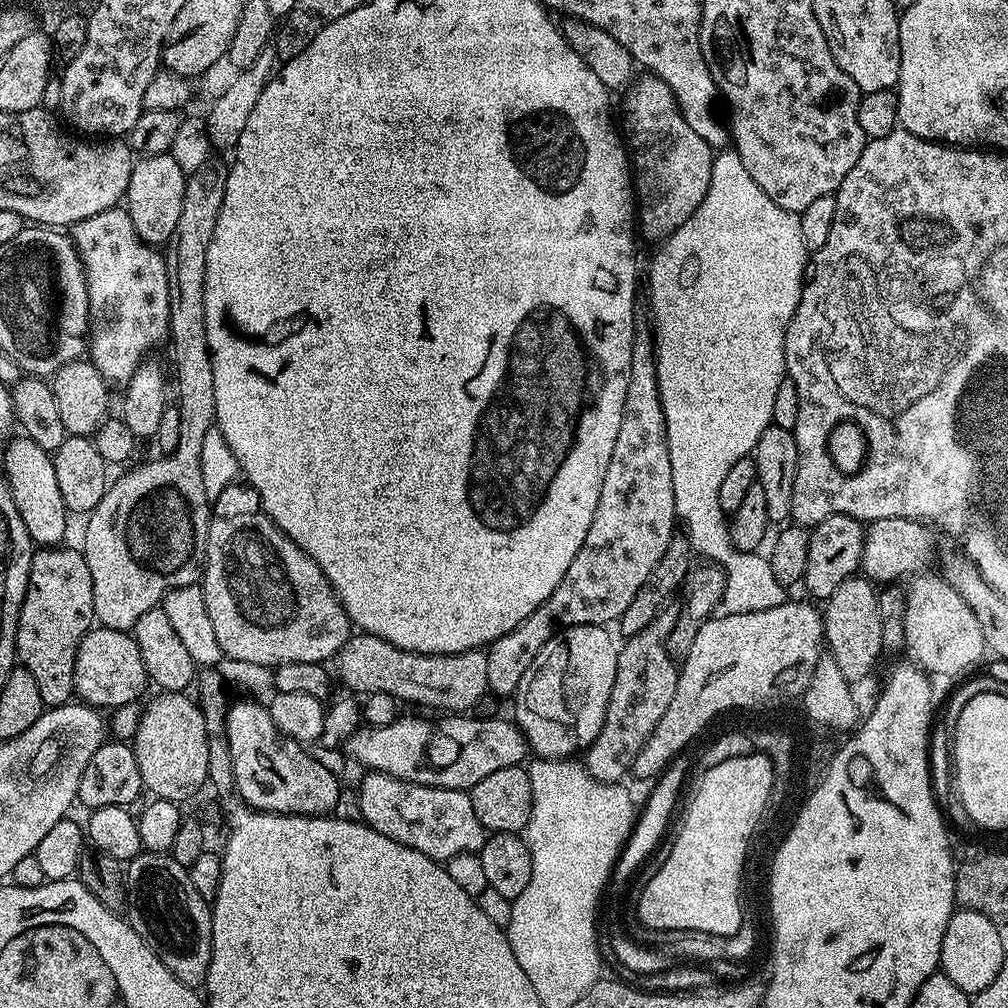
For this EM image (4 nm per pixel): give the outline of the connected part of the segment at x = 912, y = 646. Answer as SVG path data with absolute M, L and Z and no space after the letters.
M928 574L913 575L912 585L906 588L902 643L908 647L909 657L933 677L960 676L985 655L982 626L951 585L939 575L924 575Z

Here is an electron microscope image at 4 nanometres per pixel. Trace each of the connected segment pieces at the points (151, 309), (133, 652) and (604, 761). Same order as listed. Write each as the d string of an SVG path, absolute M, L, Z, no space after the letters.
M124 206L102 210L90 218L82 218L78 223L71 225L70 235L76 246L76 253L84 264L84 277L88 283L90 339L87 351L90 353L92 365L102 373L109 385L127 385L134 370L138 370L138 366L144 363L151 353L148 351L168 340L170 298L165 253L159 247L146 243L136 233L134 222L130 222L130 214Z
M103 626L93 627L82 638L74 674L75 695L97 710L115 710L127 704L135 704L141 699L139 696L143 694L144 687L150 684L146 666L142 666L138 642L132 637L131 631L119 632Z
M669 602L638 634L627 637L618 648L618 670L614 674L614 690L610 690L610 702L606 706L606 718L598 738L583 753L582 763L588 773L603 784L623 781L624 775L632 772L632 763L642 746L654 734L654 726L662 722L662 714L670 707L674 699L674 690L678 686L677 661L666 650L666 638L674 630L680 608Z

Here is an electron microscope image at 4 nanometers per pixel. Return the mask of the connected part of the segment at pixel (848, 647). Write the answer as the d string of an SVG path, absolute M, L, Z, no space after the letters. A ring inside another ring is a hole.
M857 574L851 576L828 600L822 604L824 639L830 659L842 670L848 683L856 686L876 668L880 651L886 644L882 634L882 614L880 613L880 592L873 581ZM832 651L832 652L831 652Z

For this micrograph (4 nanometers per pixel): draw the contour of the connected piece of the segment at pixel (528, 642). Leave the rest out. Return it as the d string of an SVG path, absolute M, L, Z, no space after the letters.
M640 318L636 321L622 426L618 426L618 438L614 438L614 454L610 454L606 478L602 478L602 494L598 494L598 510L594 510L594 522L586 530L586 542L574 554L562 582L554 586L554 594L530 618L514 626L510 634L502 634L502 638L487 645L489 693L499 698L515 697L518 682L530 670L538 650L564 628L579 624L608 626L611 620L619 621L634 594L642 590L642 582L650 578L666 554L677 528L666 418L658 390L656 341L649 321Z

